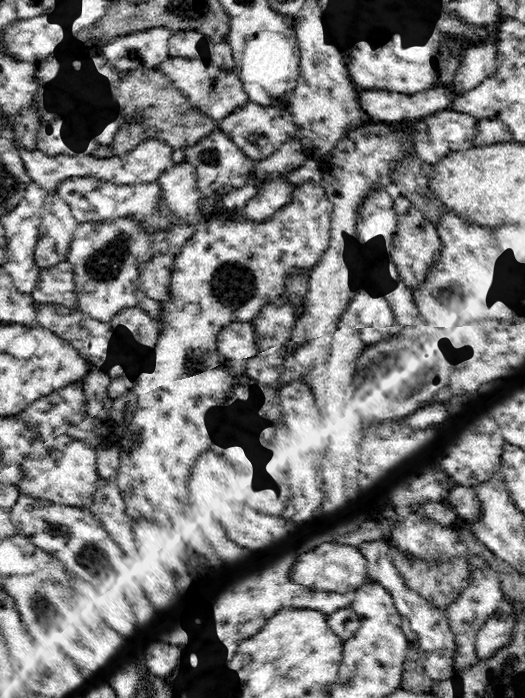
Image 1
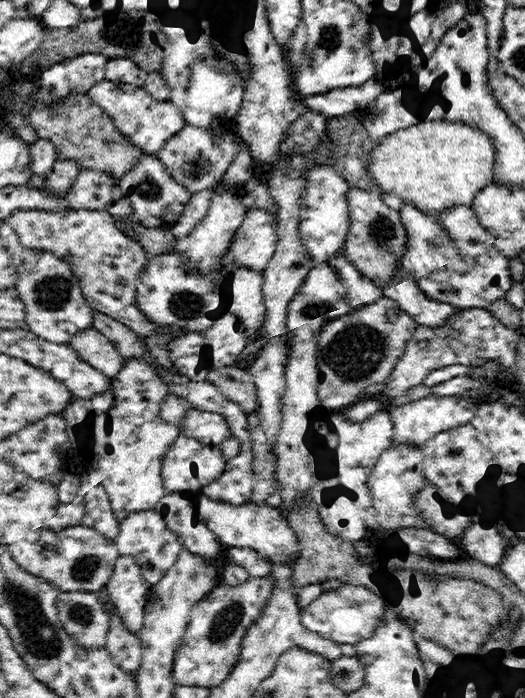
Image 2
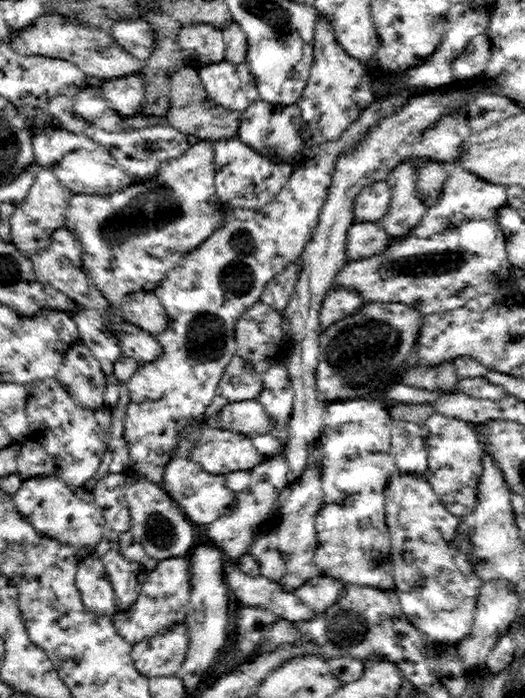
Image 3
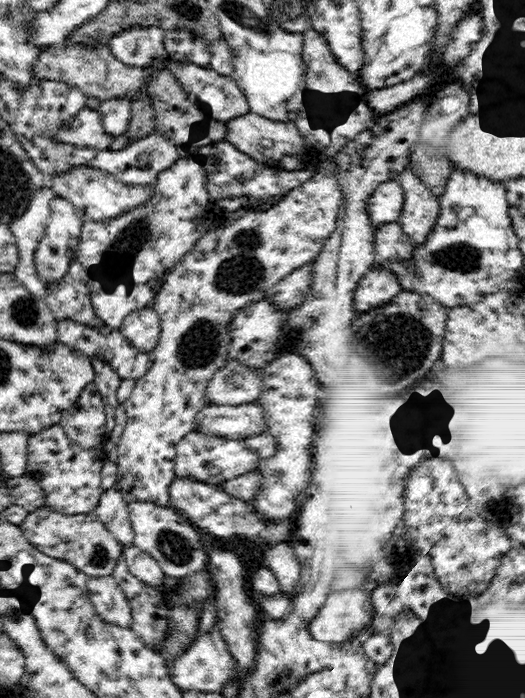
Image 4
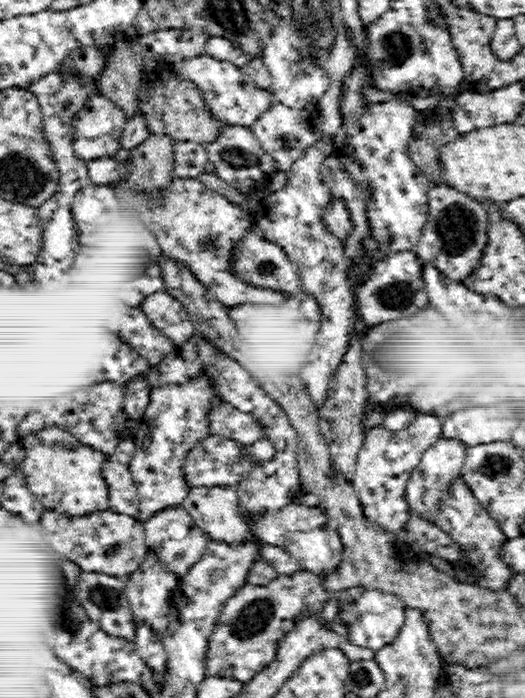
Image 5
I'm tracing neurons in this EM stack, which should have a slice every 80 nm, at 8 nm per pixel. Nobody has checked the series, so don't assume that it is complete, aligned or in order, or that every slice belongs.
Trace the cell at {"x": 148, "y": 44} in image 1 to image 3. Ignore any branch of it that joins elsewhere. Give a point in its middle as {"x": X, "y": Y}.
{"x": 135, "y": 35}

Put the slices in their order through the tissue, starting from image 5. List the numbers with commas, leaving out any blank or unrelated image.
5, 2, 1, 4, 3

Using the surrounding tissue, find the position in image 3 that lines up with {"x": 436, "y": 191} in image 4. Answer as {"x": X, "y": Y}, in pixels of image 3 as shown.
{"x": 432, "y": 195}

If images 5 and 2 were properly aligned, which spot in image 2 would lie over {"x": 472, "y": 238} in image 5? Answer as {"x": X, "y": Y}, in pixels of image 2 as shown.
{"x": 402, "y": 251}

